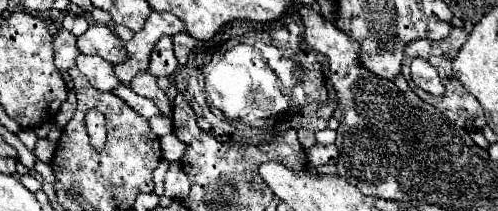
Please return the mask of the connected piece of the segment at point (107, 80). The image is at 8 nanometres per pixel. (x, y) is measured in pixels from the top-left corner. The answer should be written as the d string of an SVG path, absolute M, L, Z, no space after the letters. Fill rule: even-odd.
M79 55L75 61L77 61L77 69L89 79L89 83L95 89L111 91L113 87L119 85L117 77L113 77L113 65L109 65L103 57Z

